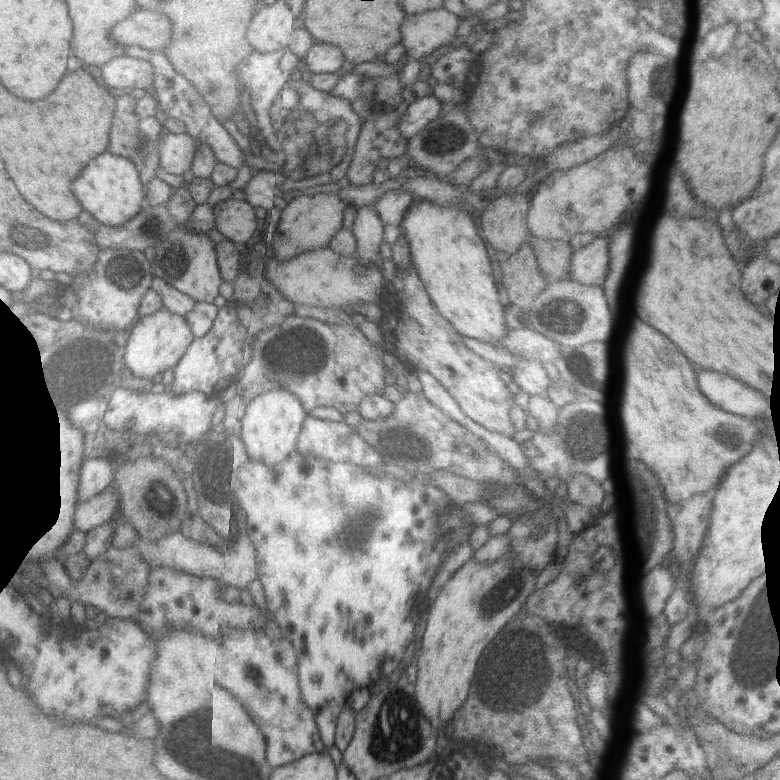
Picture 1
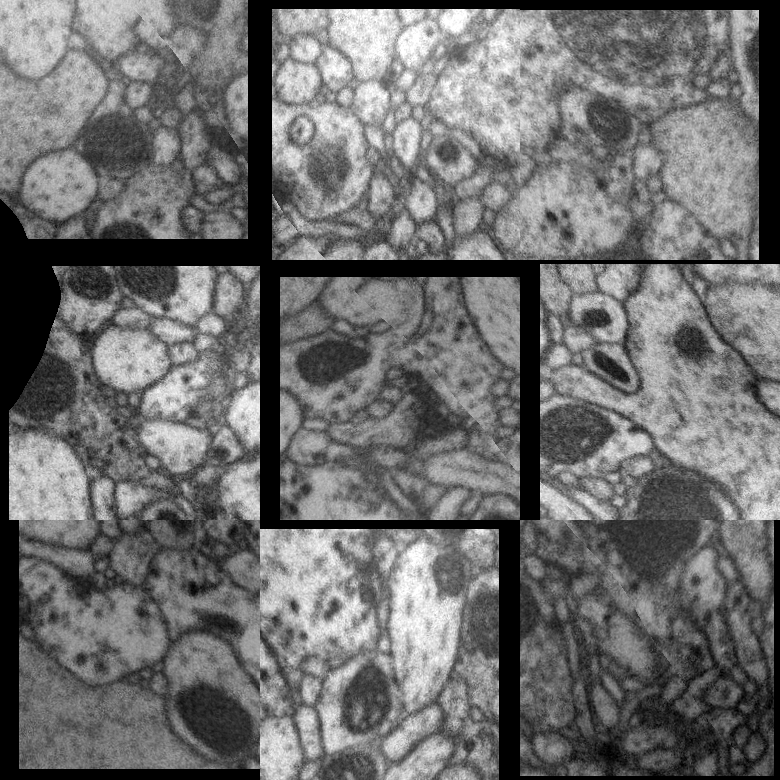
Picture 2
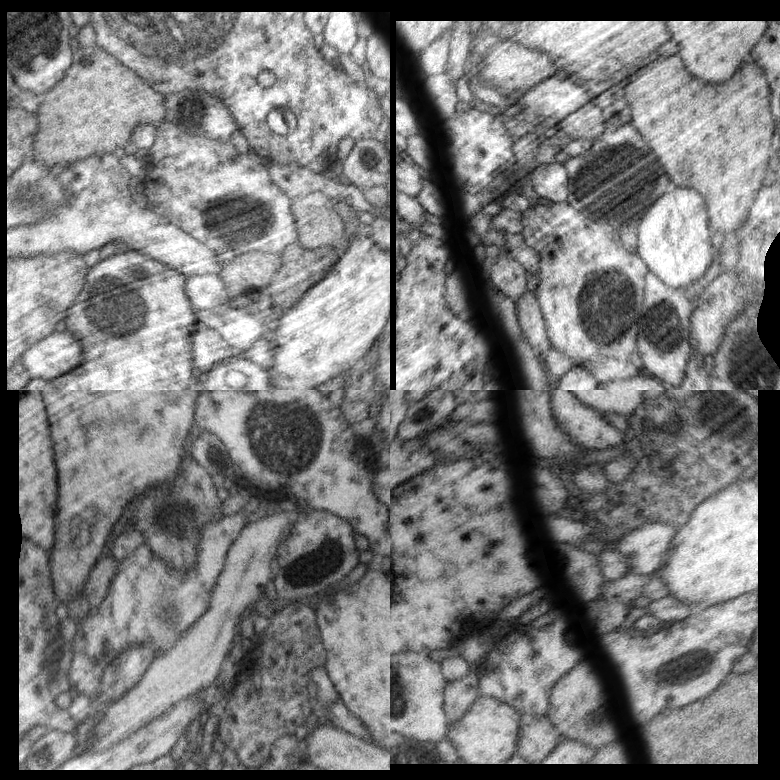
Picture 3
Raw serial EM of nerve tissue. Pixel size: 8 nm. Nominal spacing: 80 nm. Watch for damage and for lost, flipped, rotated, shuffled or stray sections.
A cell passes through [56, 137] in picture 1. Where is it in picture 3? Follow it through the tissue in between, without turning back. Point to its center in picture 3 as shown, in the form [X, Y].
[723, 135]

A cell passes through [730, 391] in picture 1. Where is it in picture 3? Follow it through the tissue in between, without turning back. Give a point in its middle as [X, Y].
[57, 355]

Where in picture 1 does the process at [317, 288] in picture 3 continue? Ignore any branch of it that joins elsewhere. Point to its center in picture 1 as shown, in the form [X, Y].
[453, 265]

